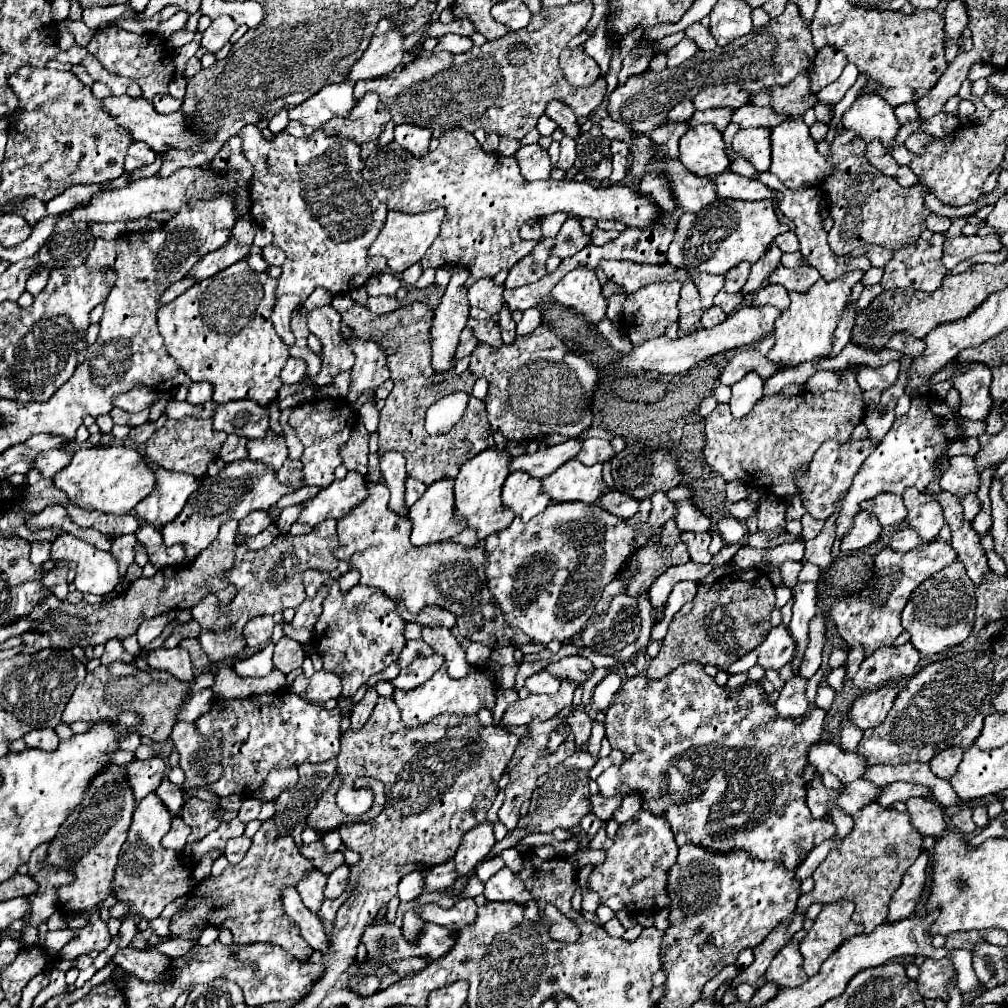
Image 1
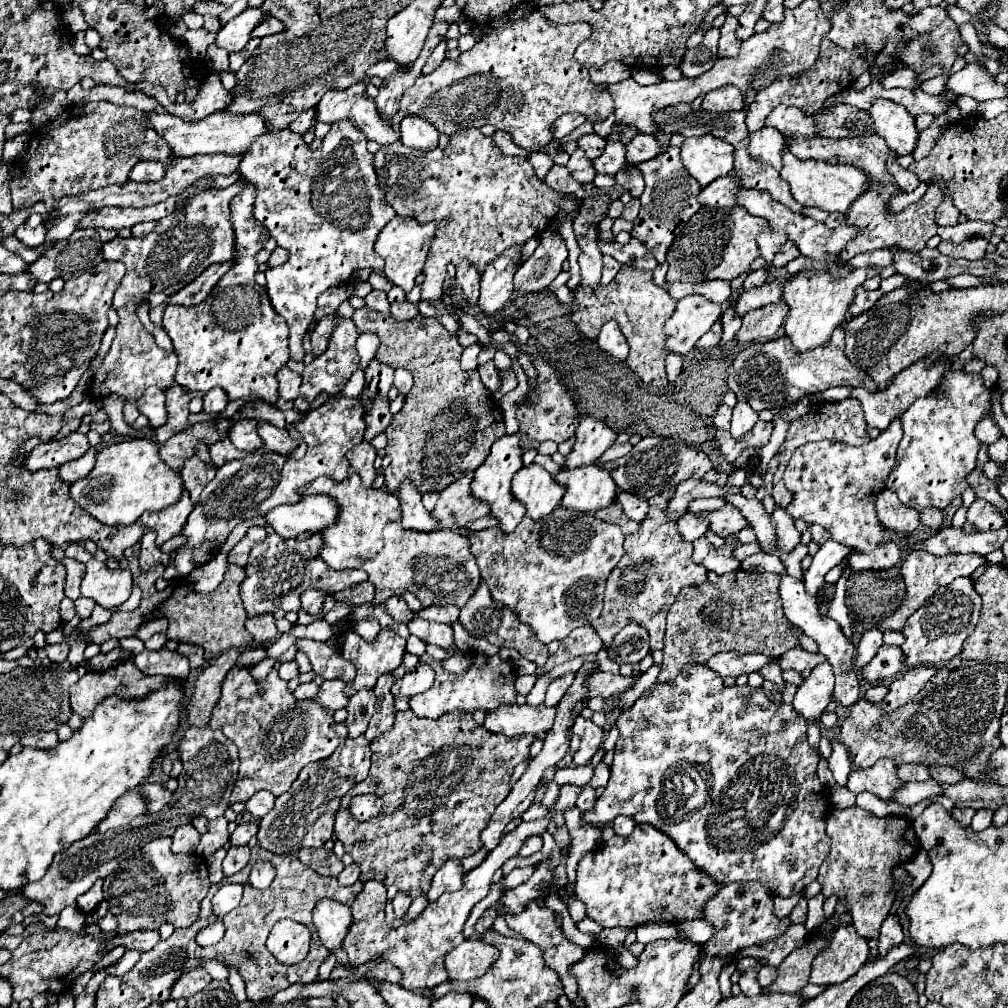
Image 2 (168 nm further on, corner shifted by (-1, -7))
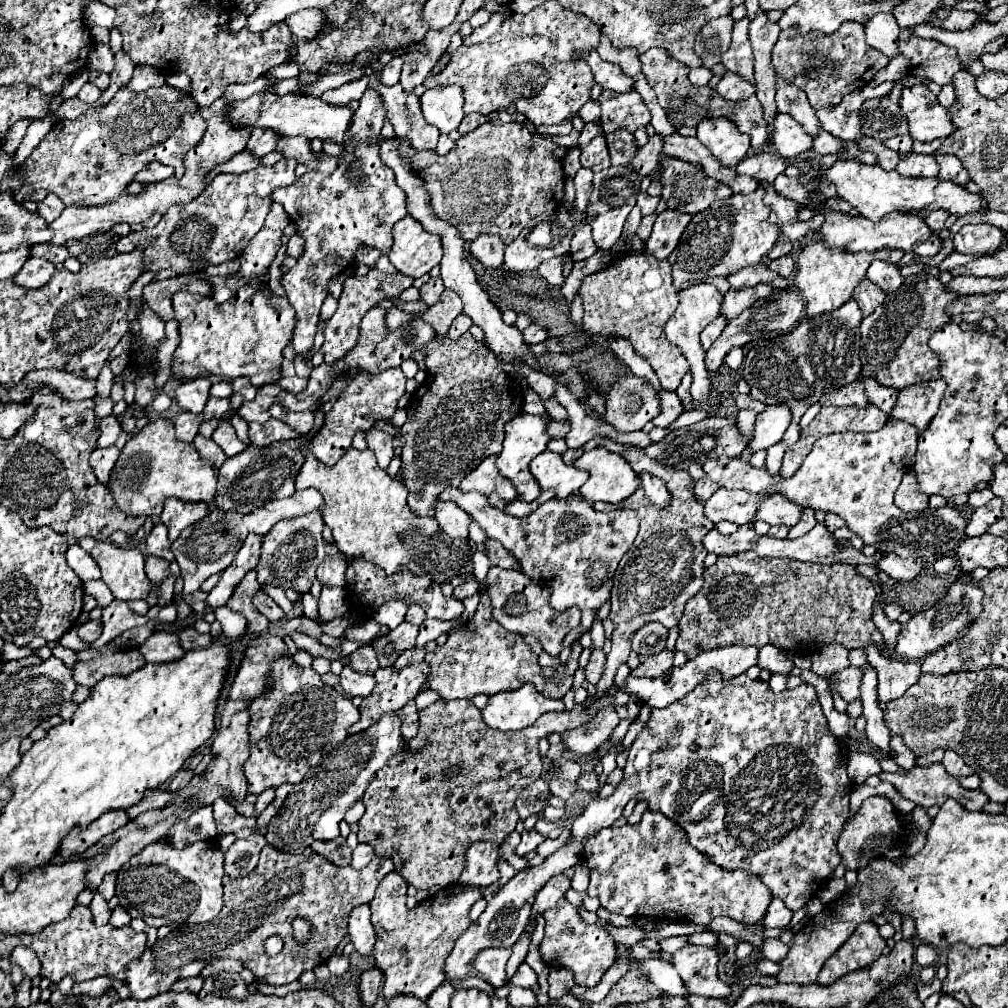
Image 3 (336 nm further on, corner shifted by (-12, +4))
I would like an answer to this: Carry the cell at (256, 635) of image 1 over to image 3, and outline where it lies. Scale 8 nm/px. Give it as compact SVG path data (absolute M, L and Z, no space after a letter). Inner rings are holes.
M259 591L259 593L253 597L253 605L255 605L257 611L263 613L271 623L275 623L275 621L279 621L279 619L283 617L283 609L281 609L269 595L265 595L263 591Z

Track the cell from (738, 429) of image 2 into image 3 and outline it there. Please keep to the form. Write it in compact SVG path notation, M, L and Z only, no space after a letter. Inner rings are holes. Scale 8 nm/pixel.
M787 405L767 407L763 413L757 415L755 435L753 435L753 441L749 443L749 449L759 451L775 445L777 441L781 441L789 423L791 423L791 411Z

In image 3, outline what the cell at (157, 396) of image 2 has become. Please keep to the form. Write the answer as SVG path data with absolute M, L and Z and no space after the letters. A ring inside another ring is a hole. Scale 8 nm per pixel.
M205 377L193 379L183 383L181 387L175 389L175 403L183 409L183 411L191 411L191 413L201 413L209 401L209 389L211 389L211 381Z

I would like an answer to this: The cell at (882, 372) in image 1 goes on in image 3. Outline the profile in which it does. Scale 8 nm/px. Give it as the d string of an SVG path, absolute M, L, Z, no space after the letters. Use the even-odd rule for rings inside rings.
M853 299L843 303L837 311L829 315L817 315L817 319L803 317L787 335L779 335L773 339L761 339L751 343L751 349L743 361L743 379L751 387L751 397L765 401L767 405L787 405L793 413L793 421L785 431L783 439L767 449L765 469L771 475L779 475L781 461L785 451L797 441L801 429L799 421L803 413L821 399L823 393L831 393L849 381L859 379L861 361L859 361L859 325L861 325L861 309Z

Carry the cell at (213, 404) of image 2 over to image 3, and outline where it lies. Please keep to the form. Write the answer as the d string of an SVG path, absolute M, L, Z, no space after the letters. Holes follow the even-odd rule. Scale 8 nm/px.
M239 377L239 379L231 381L231 385L233 385L235 393L241 393L245 397L245 401L253 401L255 395L257 395L257 387L253 387L249 383L249 379L245 379L245 377Z

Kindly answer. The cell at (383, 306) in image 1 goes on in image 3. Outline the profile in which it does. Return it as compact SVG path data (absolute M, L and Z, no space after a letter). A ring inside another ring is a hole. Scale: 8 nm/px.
M437 277L437 281L435 279L429 279L423 287L421 287L421 301L425 301L427 305L435 305L437 303L437 299L441 297L441 293L443 293L443 279L441 277Z

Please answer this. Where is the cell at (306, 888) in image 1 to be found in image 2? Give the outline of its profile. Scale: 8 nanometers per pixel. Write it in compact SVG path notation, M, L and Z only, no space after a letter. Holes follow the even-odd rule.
M322 898L322 902L318 902L318 906L314 906L312 918L314 918L314 926L316 926L316 932L322 940L322 944L332 952L336 948L340 948L350 924L352 924L350 906Z

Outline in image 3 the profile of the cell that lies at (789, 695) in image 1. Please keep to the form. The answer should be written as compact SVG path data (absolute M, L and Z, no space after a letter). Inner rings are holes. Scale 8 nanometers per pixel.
M847 667L843 671L837 671L835 673L837 681L829 685L829 689L835 693L839 691L841 697L851 703L855 699L859 699L859 685L861 685L861 669L857 667Z

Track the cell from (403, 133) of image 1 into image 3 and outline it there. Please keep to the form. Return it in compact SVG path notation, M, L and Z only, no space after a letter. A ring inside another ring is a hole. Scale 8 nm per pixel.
M457 85L431 87L421 95L421 109L425 119L439 127L439 131L451 133L465 117L463 101L461 87Z

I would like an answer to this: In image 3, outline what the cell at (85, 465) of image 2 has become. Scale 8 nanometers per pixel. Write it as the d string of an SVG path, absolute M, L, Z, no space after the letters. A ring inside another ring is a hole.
M109 447L109 449L95 449L91 453L91 467L97 475L97 479L107 485L109 483L109 475L111 475L111 469L115 467L115 461L119 457L119 449L117 447Z

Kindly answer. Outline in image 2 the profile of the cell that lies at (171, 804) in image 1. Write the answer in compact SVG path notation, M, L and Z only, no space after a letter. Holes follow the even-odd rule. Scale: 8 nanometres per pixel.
M144 784L142 794L146 794L146 798L150 800L148 812L158 812L172 798L172 792L166 790L162 784Z

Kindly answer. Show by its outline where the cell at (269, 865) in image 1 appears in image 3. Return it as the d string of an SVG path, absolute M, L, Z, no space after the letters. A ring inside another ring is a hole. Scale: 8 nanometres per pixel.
M265 845L255 871L251 871L247 877L225 883L225 905L223 905L221 913L209 923L185 925L185 927L177 927L177 929L169 931L169 935L159 939L153 947L149 947L143 953L143 957L129 963L129 967L125 969L125 973L127 973L125 985L133 993L133 999L149 999L153 995L161 995L161 993L169 991L169 987L177 979L197 977L205 965L219 961L219 959L225 959L225 957L241 959L243 965L247 969L251 969L263 983L285 985L285 983L297 981L303 971L315 969L317 965L325 963L325 953L327 953L327 959L333 955L335 947L347 935L345 919L347 919L349 911L353 907L369 903L375 895L379 881L389 871L393 871L393 861L387 857L381 857L381 855L375 855L373 861L367 867L363 867L361 871L353 871L351 865L349 867L337 867L337 865L329 863L325 857L317 855L309 847L299 855L291 855L291 853L275 851L273 847ZM295 917L301 917L311 925L311 939L305 943L297 943L293 937L293 925L291 923ZM271 935L279 935L283 939L283 949L275 957L265 955L265 939Z

